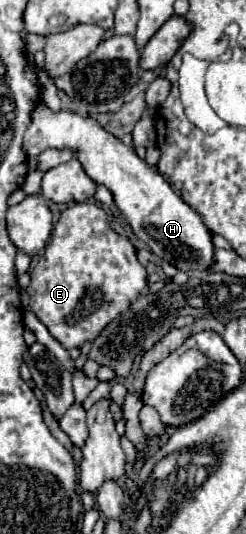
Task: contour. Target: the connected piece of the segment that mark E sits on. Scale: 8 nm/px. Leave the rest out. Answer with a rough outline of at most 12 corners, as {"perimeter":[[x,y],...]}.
{"perimeter":[[98,203],[62,211],[28,285],[64,349],[148,285]]}

